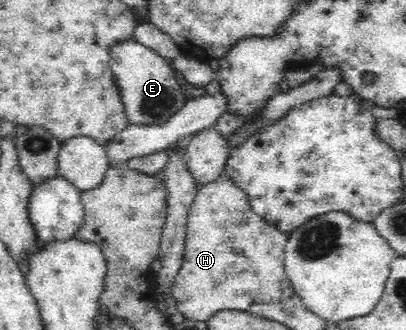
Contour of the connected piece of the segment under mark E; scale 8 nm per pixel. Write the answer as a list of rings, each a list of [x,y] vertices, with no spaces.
[[[132,39],[115,42],[109,49],[111,69],[130,123],[162,124],[187,103],[169,59]]]

